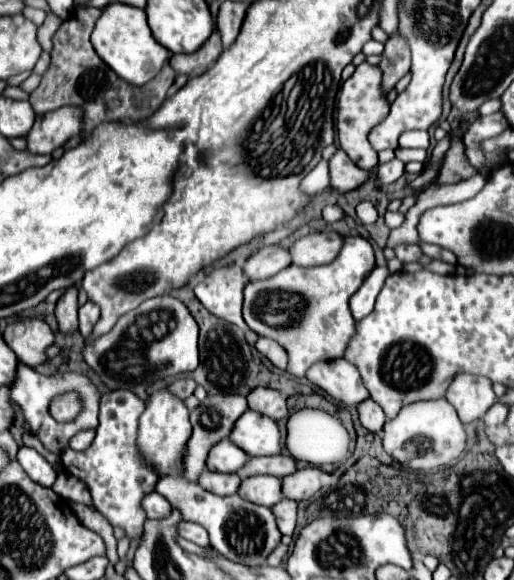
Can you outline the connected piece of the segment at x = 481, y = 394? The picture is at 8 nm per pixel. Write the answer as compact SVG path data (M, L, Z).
M457 374L445 398L455 406L463 424L483 418L487 410L497 402L491 380L471 374Z

